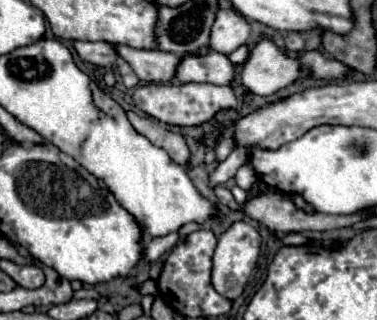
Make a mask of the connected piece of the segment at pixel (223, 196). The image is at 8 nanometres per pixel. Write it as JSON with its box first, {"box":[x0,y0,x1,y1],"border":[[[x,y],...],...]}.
{"box":[215,186,241,210],"border":[[[217,186],[215,188],[215,194],[217,194],[217,200],[223,204],[223,206],[229,206],[231,210],[239,210],[241,206],[233,200],[233,194],[225,188],[225,186]]]}

